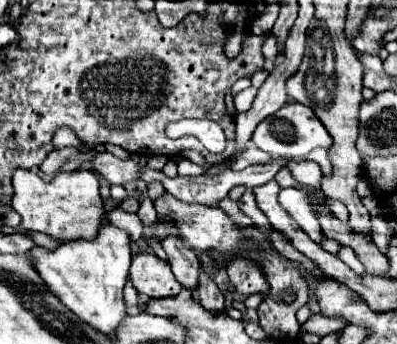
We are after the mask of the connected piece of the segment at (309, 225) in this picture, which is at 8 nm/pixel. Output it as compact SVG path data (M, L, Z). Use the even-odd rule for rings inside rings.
M283 188L279 192L279 204L311 240L319 242L321 226L319 226L315 214L311 212L311 206L309 206L305 192L299 192L297 188Z

